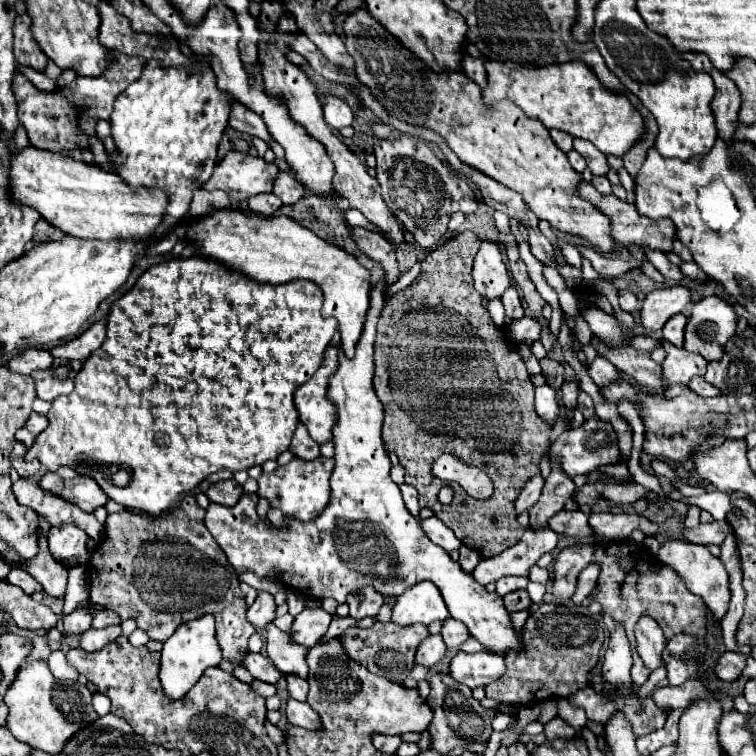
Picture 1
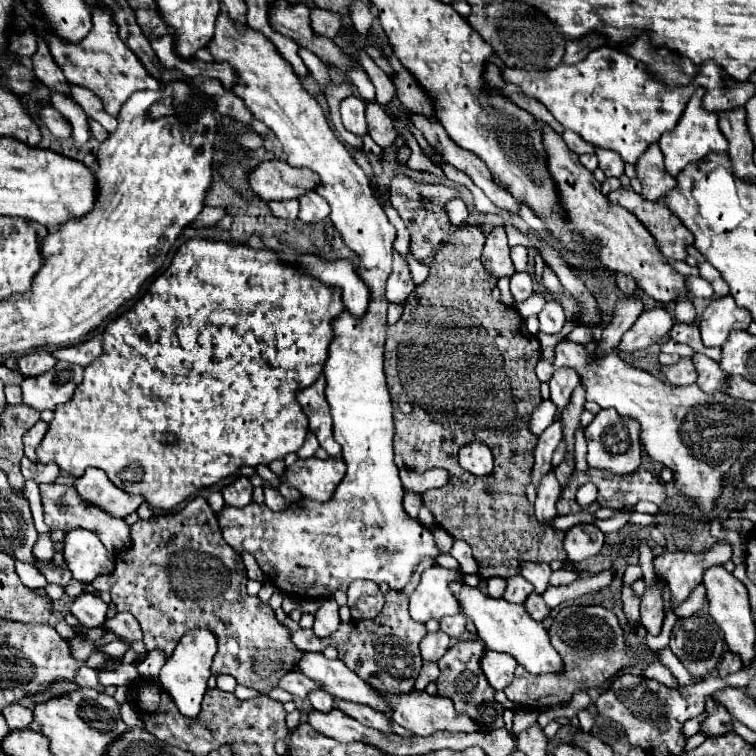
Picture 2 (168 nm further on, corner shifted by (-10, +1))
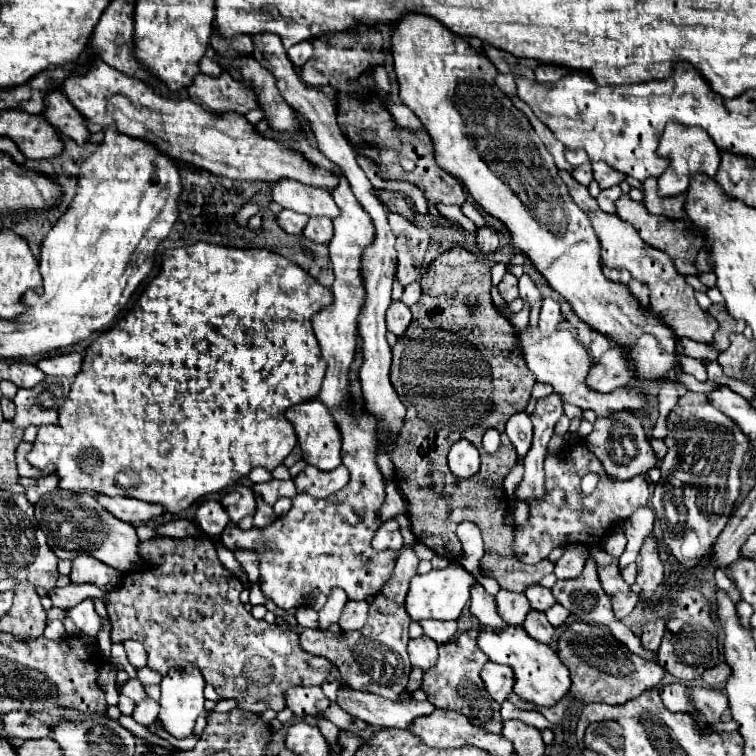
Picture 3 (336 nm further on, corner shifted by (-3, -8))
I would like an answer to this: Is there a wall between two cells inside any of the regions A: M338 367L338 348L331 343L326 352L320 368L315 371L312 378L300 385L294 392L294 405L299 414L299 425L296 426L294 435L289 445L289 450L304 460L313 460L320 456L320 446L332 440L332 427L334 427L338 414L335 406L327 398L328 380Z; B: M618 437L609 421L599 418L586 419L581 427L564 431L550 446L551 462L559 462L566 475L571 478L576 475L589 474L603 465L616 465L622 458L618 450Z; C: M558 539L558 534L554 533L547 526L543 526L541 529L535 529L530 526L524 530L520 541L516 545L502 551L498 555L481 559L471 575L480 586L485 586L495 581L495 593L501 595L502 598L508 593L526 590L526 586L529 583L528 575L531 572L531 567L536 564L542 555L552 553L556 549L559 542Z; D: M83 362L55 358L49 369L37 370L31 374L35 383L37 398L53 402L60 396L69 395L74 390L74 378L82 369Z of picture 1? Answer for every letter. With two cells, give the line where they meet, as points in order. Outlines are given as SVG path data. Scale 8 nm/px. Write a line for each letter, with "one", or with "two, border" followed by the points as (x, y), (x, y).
A: two, border (299, 422), (309, 434), (319, 446)
B: one
C: two, border (527, 578), (519, 575), (507, 575), (502, 576), (495, 582)
D: one

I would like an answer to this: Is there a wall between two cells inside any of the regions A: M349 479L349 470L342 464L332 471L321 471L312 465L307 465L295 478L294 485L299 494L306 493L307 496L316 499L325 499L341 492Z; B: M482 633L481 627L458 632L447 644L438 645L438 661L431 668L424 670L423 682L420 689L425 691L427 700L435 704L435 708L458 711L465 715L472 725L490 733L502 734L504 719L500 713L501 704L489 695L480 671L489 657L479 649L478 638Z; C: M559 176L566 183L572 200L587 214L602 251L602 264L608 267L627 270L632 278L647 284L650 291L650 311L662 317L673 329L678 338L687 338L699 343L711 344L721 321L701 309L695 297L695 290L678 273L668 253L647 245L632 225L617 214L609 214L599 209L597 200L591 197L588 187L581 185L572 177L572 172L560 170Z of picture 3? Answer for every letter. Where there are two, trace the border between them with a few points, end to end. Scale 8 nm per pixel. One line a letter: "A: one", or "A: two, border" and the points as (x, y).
A: one
B: one
C: one

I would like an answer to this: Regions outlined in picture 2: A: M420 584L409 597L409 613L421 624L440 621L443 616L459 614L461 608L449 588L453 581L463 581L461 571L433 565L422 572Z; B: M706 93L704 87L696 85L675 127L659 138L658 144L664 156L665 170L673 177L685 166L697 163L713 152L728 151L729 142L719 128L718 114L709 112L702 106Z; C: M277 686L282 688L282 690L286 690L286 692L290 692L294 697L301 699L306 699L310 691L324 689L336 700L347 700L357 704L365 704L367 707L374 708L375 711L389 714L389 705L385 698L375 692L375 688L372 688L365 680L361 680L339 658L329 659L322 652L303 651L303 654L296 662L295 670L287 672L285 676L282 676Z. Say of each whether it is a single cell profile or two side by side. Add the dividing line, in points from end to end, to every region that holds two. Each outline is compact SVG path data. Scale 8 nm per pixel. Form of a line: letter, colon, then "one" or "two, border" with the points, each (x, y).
A: one
B: one
C: two, border (295, 669), (308, 676), (321, 688)

